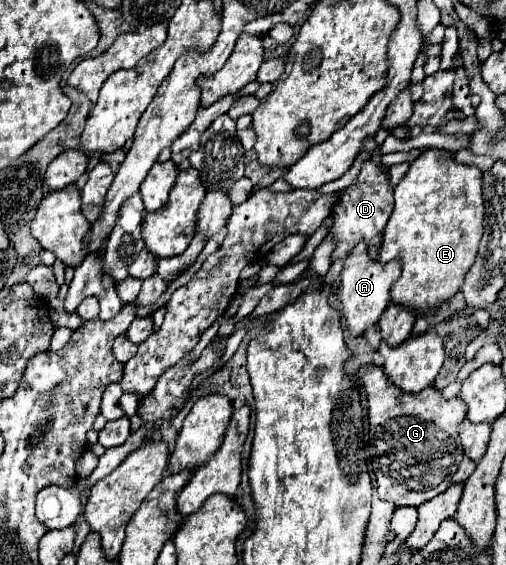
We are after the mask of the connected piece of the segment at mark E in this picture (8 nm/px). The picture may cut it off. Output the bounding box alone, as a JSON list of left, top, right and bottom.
[379,149,483,311]

